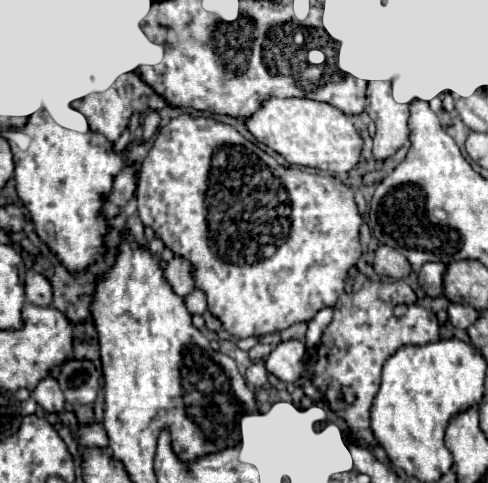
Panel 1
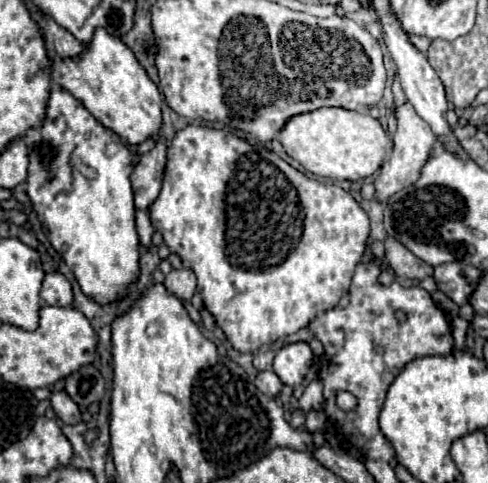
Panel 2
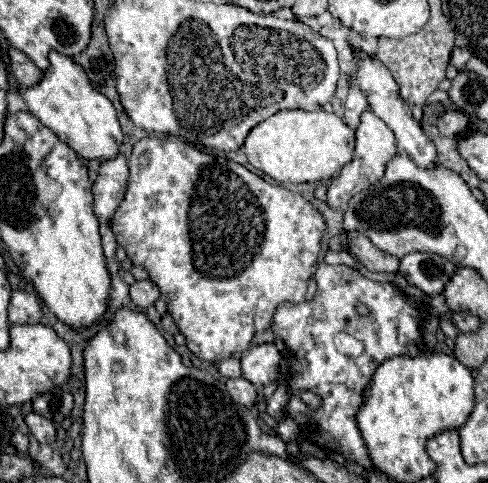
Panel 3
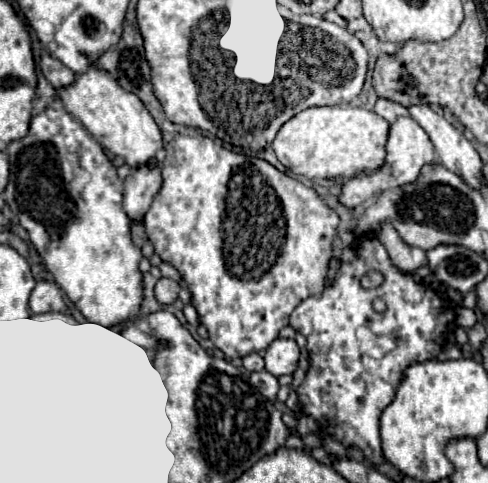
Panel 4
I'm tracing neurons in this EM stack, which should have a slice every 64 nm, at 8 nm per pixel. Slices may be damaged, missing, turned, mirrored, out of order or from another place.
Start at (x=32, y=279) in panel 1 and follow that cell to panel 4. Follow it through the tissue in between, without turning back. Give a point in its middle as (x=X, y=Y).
(x=47, y=298)

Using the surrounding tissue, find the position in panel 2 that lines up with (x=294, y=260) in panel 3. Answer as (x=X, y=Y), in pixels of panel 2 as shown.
(x=331, y=260)

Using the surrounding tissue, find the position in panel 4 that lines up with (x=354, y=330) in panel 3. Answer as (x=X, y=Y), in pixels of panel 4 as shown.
(x=375, y=329)

